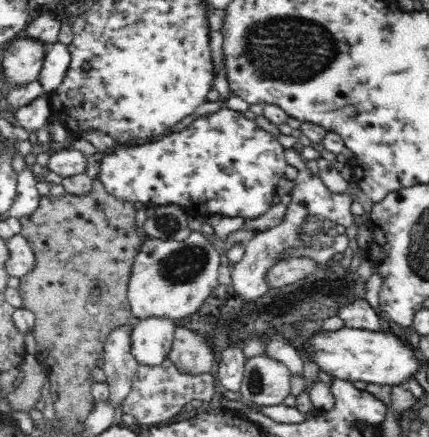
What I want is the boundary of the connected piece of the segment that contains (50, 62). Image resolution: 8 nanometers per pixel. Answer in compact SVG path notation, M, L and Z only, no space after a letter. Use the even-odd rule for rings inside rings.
M59 41L47 44L46 48L38 81L45 93L51 93L63 82L69 70L71 54L67 45Z

